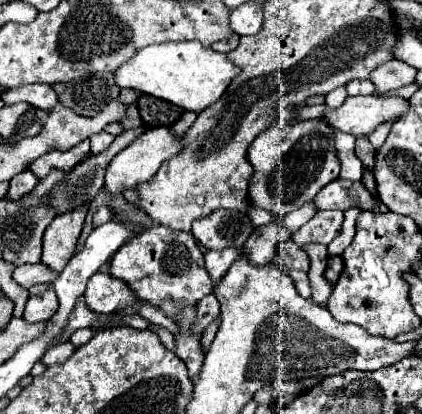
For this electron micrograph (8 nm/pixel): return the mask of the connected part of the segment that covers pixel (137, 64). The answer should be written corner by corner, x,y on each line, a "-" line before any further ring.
179,41
157,43
141,49
135,57
131,57
115,71
115,81
121,87
131,87
135,91
171,101
181,109
201,113
225,93
225,89
237,75
239,67
235,67
225,53
203,49
199,41

